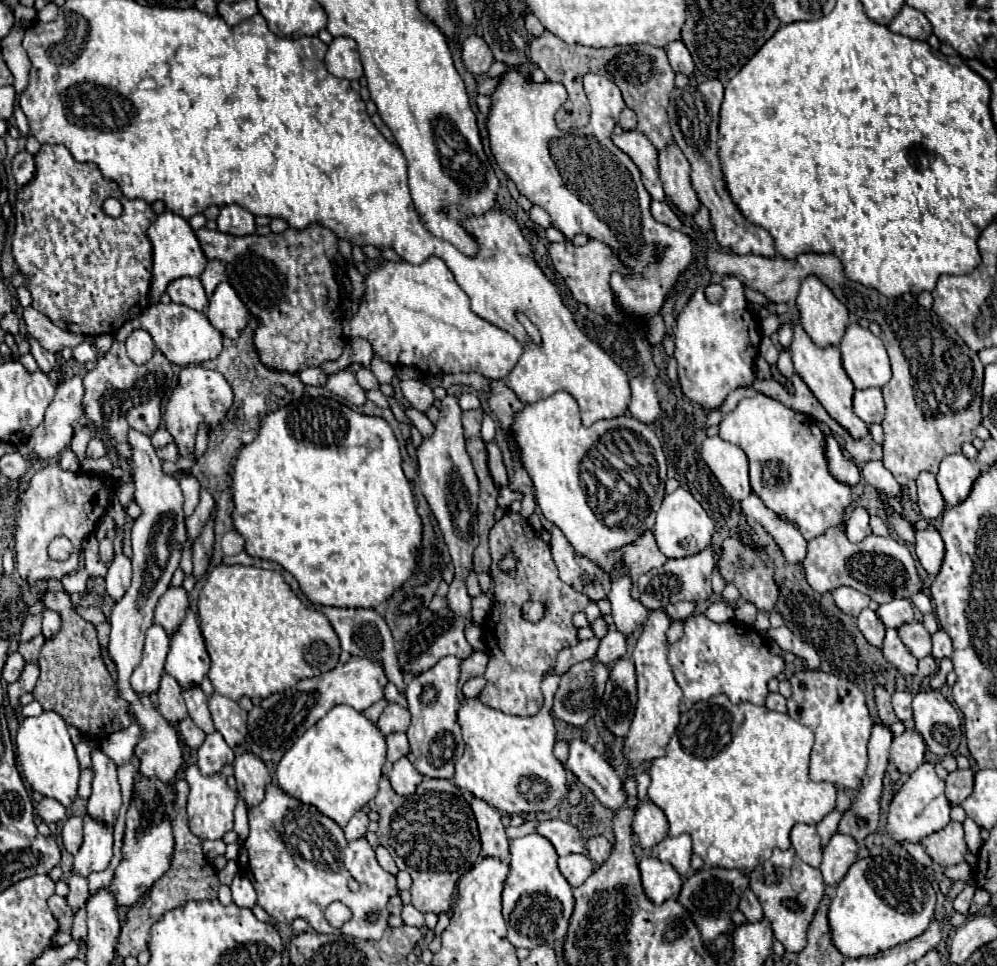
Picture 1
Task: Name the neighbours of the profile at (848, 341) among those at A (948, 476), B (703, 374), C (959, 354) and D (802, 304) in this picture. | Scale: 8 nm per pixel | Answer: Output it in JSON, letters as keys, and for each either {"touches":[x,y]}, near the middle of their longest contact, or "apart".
{"A":"apart","B":"apart","C":{"touches":[889,359]},"D":{"touches":[843,334]}}

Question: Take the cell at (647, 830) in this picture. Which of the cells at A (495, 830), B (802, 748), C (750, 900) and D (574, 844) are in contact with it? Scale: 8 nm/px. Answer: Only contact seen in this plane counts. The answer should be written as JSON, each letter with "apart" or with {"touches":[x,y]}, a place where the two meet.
{"A":"apart","B":{"touches":[661,811]},"C":"apart","D":"apart"}

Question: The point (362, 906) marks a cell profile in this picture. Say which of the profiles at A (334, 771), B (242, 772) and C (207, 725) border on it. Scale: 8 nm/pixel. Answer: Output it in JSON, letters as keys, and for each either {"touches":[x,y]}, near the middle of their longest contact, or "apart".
{"A":{"touches":[308,804]},"B":{"touches":[263,796]},"C":"apart"}

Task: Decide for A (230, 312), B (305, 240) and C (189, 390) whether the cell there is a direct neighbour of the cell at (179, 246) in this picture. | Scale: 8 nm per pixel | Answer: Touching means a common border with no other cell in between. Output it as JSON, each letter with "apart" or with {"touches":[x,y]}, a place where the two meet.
{"A":"apart","B":{"touches":[201,246]},"C":"apart"}

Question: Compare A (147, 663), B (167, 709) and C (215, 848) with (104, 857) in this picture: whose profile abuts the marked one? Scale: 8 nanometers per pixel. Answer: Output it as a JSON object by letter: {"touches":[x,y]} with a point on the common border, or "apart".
{"A":"apart","B":"apart","C":"apart"}

